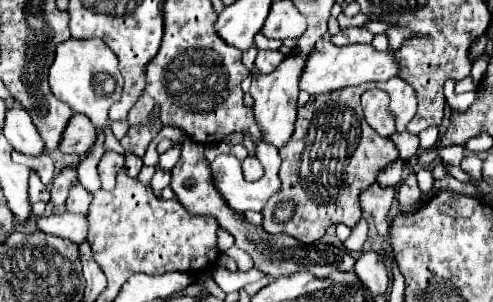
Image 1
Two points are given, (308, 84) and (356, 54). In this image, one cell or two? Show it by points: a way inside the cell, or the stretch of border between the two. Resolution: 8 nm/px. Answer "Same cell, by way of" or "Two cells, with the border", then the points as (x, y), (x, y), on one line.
Same cell, by way of (331, 66)

